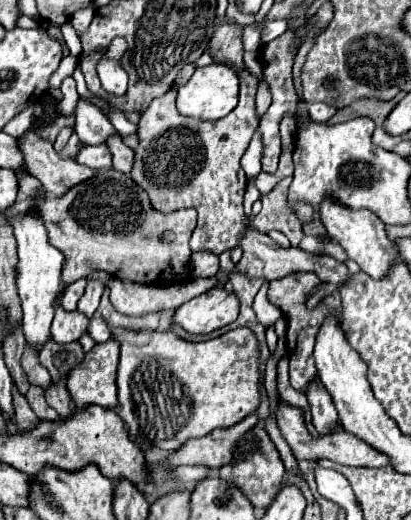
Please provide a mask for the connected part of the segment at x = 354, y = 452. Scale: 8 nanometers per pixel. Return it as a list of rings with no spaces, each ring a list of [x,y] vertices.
[[[279,398],[279,404],[277,404],[277,426],[283,434],[283,438],[287,440],[293,456],[297,460],[303,460],[303,458],[329,458],[337,464],[343,464],[343,466],[369,466],[369,468],[383,468],[383,466],[391,466],[391,458],[387,458],[385,454],[379,454],[377,450],[373,450],[367,442],[361,442],[357,436],[349,434],[347,430],[341,430],[337,432],[335,436],[317,436],[313,438],[307,428],[305,428],[304,416],[299,406],[293,406],[289,402],[285,402],[283,398]]]

